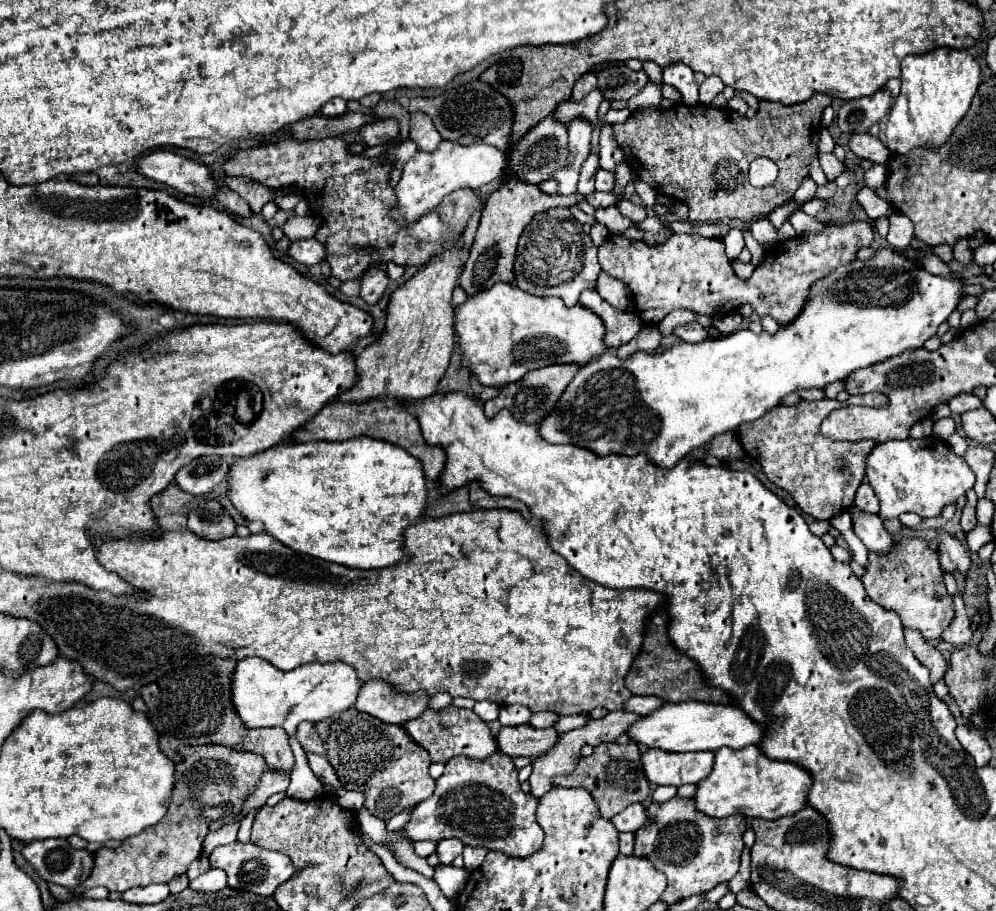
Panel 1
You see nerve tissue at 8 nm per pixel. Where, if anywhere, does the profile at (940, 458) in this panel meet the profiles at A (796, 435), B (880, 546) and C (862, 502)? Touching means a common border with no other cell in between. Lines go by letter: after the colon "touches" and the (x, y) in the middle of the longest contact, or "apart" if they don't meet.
A: touches (865, 462)
B: touches (881, 519)
C: touches (875, 493)

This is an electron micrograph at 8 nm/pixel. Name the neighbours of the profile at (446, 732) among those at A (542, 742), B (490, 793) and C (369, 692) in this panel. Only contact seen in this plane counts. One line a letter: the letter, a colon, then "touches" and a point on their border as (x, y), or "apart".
A: touches (496, 743)
B: touches (471, 758)
C: touches (416, 717)

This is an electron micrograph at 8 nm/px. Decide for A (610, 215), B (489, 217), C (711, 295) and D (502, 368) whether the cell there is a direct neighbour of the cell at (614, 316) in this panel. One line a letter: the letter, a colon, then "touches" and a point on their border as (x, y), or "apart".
A: apart
B: apart
C: touches (638, 317)
D: touches (598, 318)

